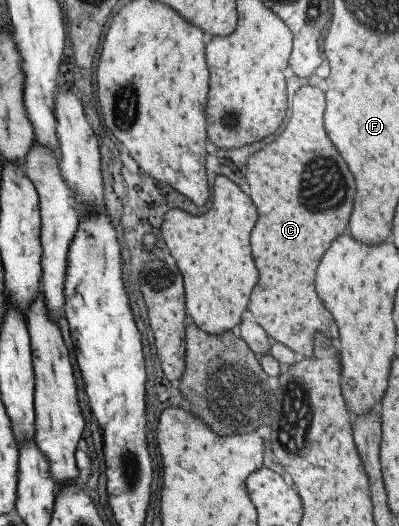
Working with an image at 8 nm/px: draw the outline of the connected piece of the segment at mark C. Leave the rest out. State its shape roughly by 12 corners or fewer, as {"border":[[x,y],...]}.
{"border":[[302,86],[248,157],[247,308],[301,358],[336,338],[312,274],[354,180]]}

